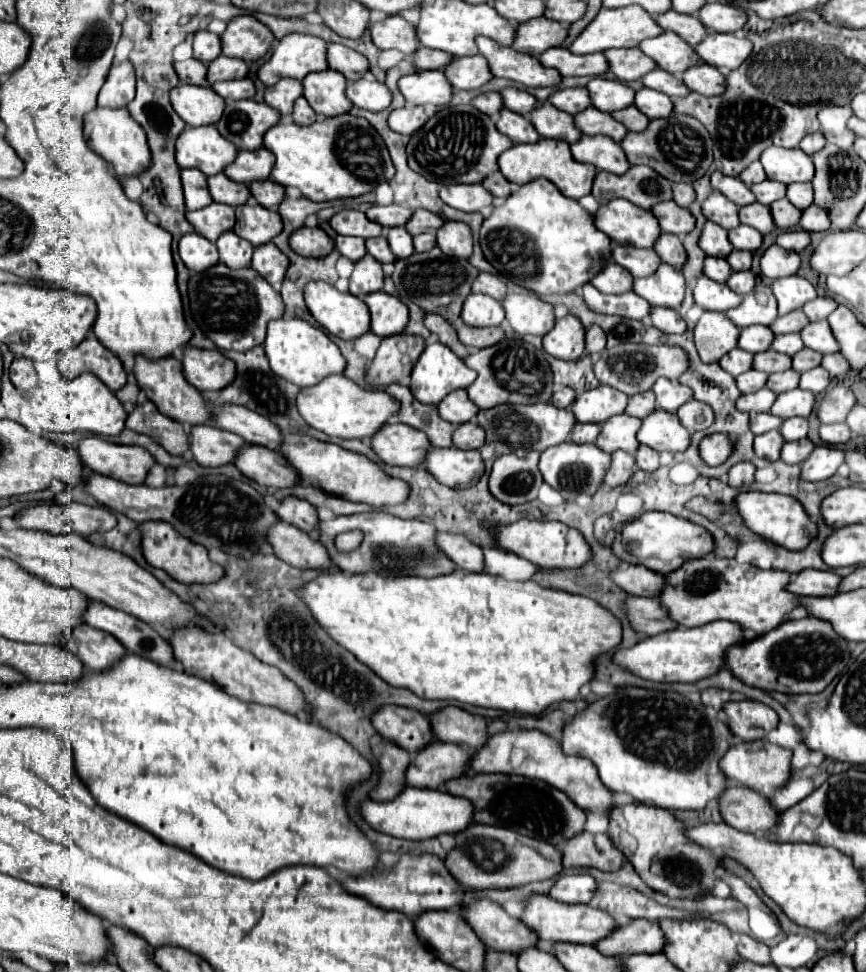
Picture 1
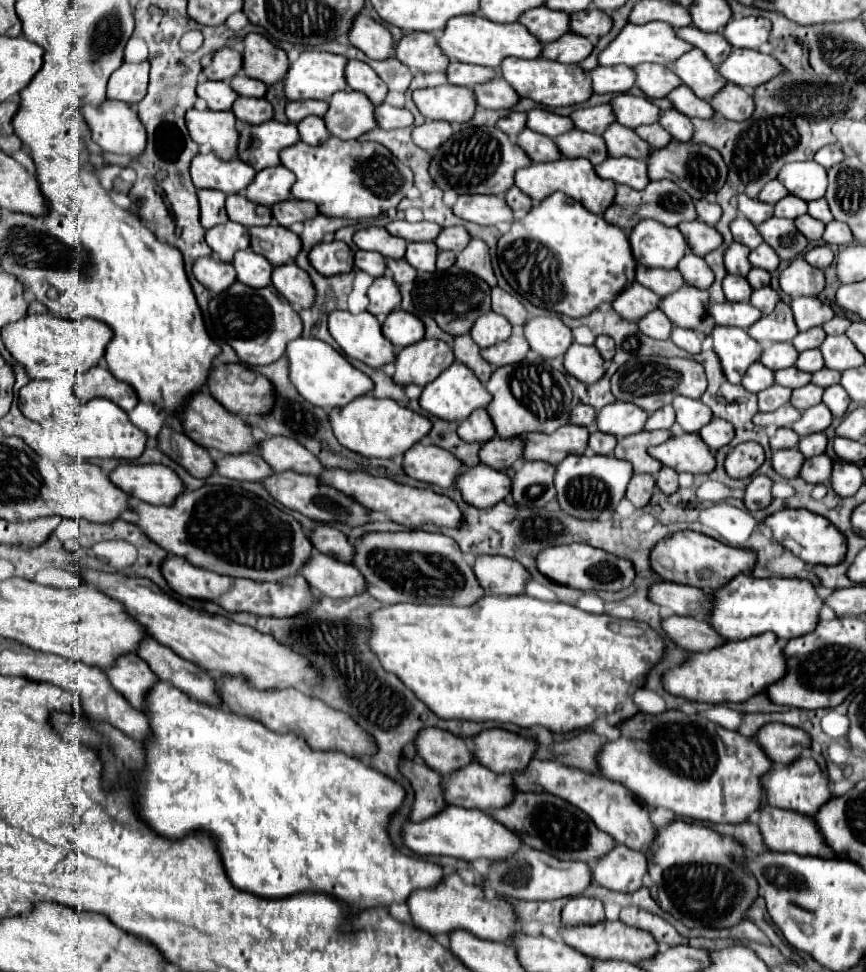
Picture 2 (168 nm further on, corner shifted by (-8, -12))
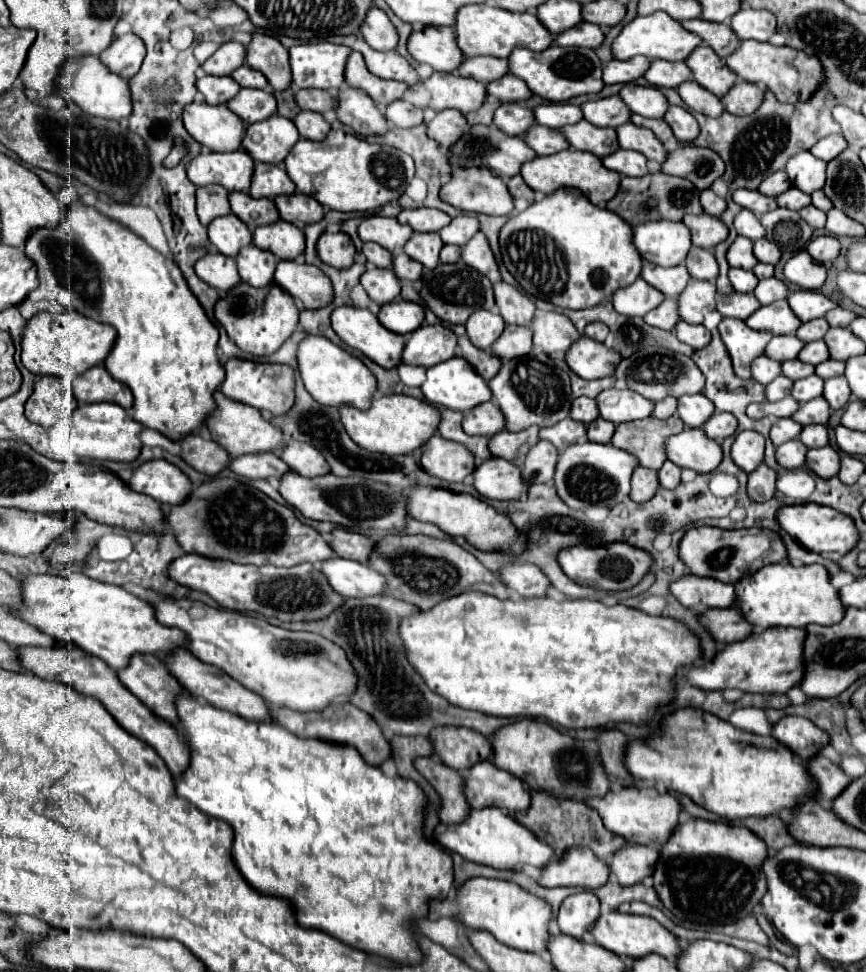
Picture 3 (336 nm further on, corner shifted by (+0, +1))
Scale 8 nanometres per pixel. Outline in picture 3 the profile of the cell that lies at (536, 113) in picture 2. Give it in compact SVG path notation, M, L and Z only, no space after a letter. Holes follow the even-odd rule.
M545 103L533 109L537 123L551 127L551 129L561 129L563 125L573 125L583 119L583 111L577 105L571 103Z

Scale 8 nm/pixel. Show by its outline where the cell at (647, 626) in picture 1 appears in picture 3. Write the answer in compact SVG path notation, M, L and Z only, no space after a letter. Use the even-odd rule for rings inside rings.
M709 609L707 613L701 615L701 623L709 629L709 633L715 637L715 641L719 643L735 643L735 641L743 641L745 637L749 637L753 631L753 627L749 625L749 621L743 617L741 609Z

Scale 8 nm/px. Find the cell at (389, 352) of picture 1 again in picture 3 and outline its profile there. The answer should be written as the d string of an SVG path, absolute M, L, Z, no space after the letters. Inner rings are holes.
M423 325L413 331L403 351L403 363L433 367L455 357L457 335L445 325Z

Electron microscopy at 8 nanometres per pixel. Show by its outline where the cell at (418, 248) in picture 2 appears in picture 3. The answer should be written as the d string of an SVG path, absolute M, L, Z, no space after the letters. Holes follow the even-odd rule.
M413 233L411 241L405 245L405 253L419 261L427 269L435 269L439 263L439 251L443 247L443 241L439 233Z

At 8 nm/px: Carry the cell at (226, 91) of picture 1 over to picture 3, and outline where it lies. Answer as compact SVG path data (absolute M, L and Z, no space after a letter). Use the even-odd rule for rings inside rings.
M241 89L237 97L233 97L227 107L239 115L247 125L265 121L269 115L275 115L277 111L277 101L271 91L263 89Z

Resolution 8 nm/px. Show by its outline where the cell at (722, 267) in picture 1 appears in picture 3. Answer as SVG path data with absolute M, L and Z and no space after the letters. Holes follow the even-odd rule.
M729 269L729 279L735 291L739 293L753 293L753 289L759 283L759 279L751 271L745 271L745 269Z

